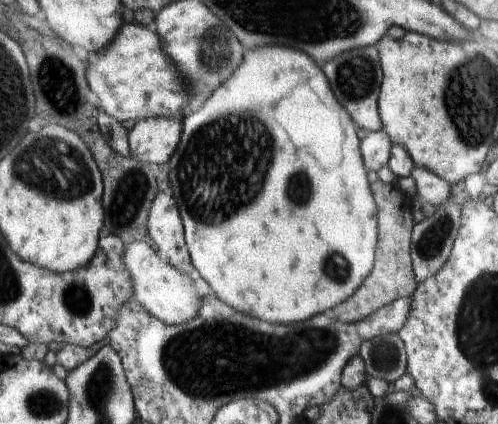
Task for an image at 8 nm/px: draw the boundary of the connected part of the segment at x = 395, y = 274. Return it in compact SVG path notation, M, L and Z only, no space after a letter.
M376 180L371 184L371 191L378 206L378 242L376 245L375 263L372 272L364 279L358 290L344 302L325 311L330 318L343 323L357 323L368 318L379 308L394 302L400 297L411 297L418 286L413 264L411 261L411 234L410 228L406 232L406 226L396 218L398 212L406 214L410 218L410 208L398 206L392 200L392 184Z

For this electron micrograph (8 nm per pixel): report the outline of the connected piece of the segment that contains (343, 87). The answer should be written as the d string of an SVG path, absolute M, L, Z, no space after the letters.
M377 45L358 47L337 54L321 65L337 101L344 106L356 126L364 130L379 131L383 124L379 115L378 97L383 70Z

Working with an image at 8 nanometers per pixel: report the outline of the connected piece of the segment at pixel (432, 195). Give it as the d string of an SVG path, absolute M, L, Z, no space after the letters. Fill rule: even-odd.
M415 167L411 177L416 182L416 195L422 202L438 206L450 197L451 186L431 170L424 167Z

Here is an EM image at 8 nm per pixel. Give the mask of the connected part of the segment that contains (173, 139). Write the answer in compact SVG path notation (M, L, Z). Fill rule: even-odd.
M150 117L138 121L129 130L129 149L138 162L164 164L178 146L182 122L164 117Z

